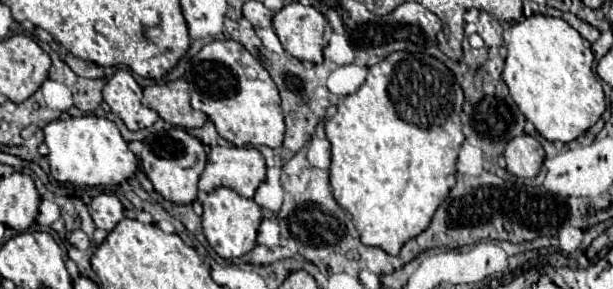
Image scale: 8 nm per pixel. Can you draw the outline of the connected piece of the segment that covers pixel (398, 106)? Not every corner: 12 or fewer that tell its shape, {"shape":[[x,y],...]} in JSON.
{"shape":[[394,51],[324,125],[334,199],[396,255],[456,183],[464,91]]}

